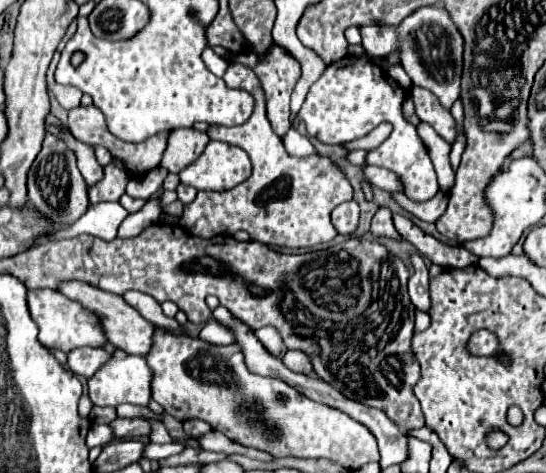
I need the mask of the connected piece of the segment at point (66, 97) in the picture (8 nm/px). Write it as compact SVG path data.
M75 21L69 25L69 31L67 31L67 35L63 37L63 41L59 43L57 53L53 55L53 61L51 61L49 71L47 71L47 87L49 87L49 93L53 93L53 95L55 95L55 99L59 101L59 105L61 105L65 111L71 111L73 107L77 107L77 105L79 105L79 101L81 101L81 91L79 91L79 89L75 89L75 87L59 85L59 83L55 81L55 77L53 77L53 73L55 73L55 65L57 65L57 61L59 61L59 51L65 47L65 41L73 35L73 31L75 31Z

